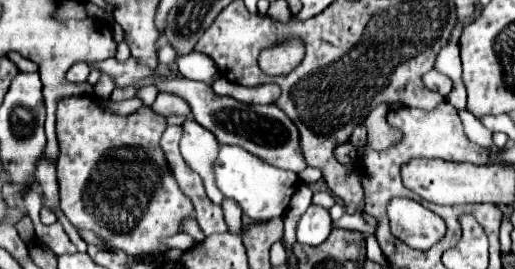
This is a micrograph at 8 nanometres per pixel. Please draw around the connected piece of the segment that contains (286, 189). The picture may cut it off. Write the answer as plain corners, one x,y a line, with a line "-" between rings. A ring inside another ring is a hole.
237,145
219,147
219,155
213,161
213,175
215,185
223,193
223,197
233,199
241,207
241,211
255,223
267,223
275,217
283,217
289,207
289,199
299,185
297,173
269,167

